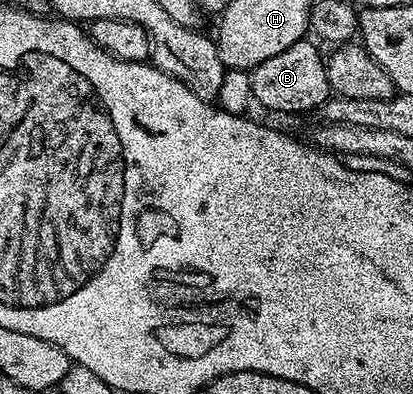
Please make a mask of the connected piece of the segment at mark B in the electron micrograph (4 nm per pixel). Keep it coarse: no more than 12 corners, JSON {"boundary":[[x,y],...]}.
{"boundary":[[297,40],[250,72],[270,112],[321,109],[332,93],[324,52]]}

